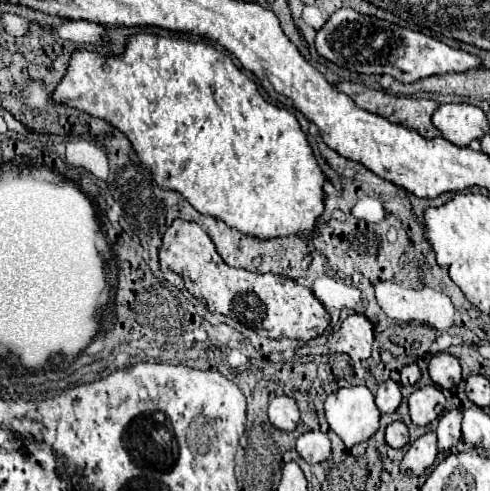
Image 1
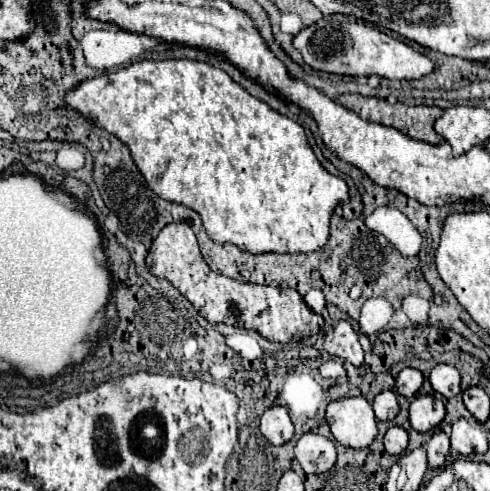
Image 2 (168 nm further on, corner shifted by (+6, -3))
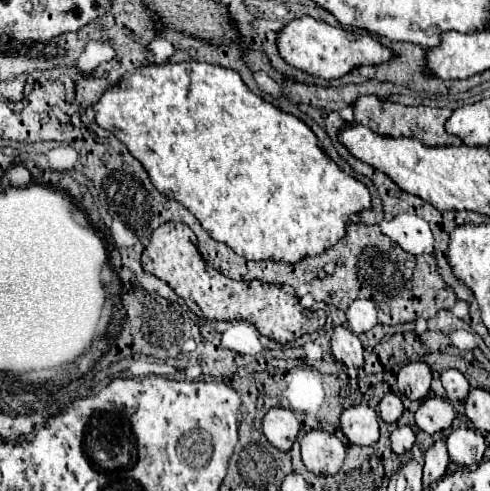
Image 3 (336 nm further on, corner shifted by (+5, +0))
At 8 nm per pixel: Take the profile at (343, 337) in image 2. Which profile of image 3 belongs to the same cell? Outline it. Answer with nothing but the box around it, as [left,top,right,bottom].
[331,325,363,367]

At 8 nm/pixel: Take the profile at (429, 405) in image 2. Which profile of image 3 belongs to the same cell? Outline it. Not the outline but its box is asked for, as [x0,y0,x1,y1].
[415,397,455,435]

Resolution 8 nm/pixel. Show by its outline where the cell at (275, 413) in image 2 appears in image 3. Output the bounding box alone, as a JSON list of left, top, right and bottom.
[263,407,299,451]

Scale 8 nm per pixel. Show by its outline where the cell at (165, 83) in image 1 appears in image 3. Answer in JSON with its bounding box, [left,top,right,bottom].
[95,61,371,263]

